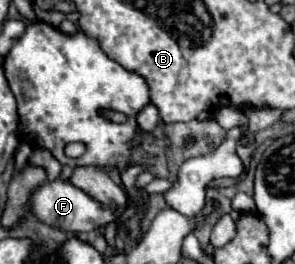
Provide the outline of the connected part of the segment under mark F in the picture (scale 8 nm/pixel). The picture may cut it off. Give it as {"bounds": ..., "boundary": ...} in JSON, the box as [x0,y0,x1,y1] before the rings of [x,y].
{"bounds":[31,179,117,233],"boundary":[[[61,179],[53,183],[45,183],[43,187],[39,187],[39,191],[35,191],[35,195],[31,195],[31,211],[39,221],[71,233],[95,231],[99,227],[107,227],[109,223],[117,221],[113,209],[103,207],[99,201],[91,199],[85,191],[81,191],[71,183],[63,183]]]}

